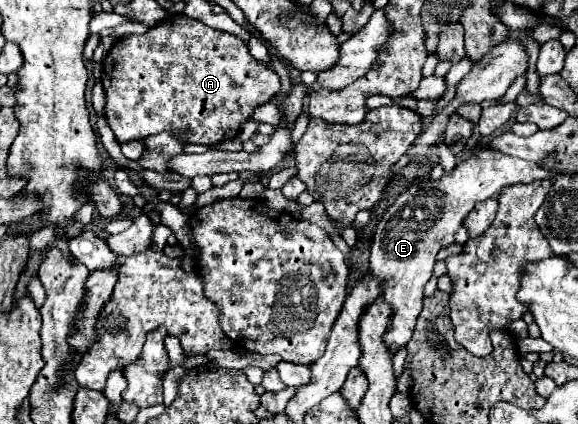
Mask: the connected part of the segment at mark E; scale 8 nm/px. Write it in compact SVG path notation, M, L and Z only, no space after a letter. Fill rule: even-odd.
M481 149L477 155L461 161L455 171L441 181L425 181L411 185L379 219L371 239L371 273L383 279L383 301L393 307L393 325L385 333L387 347L397 353L399 347L407 345L415 321L423 307L423 287L433 275L435 255L441 247L453 243L455 231L461 227L465 215L475 203L495 197L513 183L531 183L535 179L551 179L555 173L537 163L495 153L493 149Z

